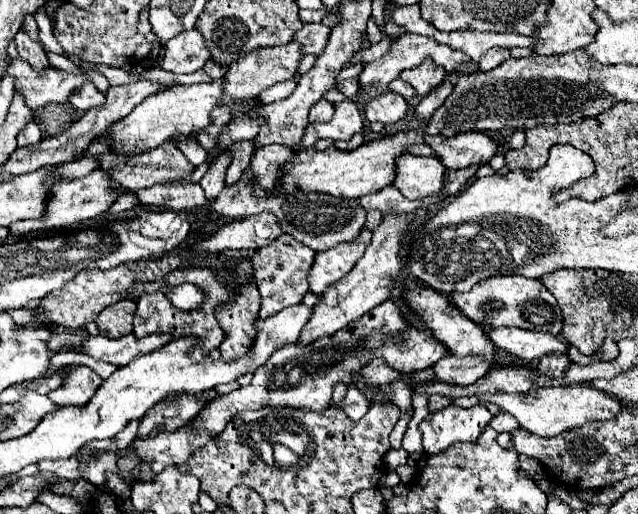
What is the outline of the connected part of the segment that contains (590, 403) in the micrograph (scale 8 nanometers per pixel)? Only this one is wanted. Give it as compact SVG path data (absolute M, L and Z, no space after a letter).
M569 385L569 387L539 387L535 393L487 393L481 395L481 401L485 403L495 403L499 405L503 411L507 411L509 415L513 415L519 421L519 427L525 431L531 431L535 435L541 437L553 437L559 435L563 431L581 427L589 421L597 421L597 419L613 419L619 409L621 403L609 395L605 395L603 391L597 391L591 385Z

